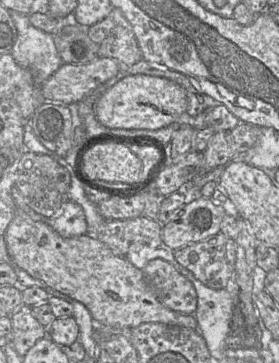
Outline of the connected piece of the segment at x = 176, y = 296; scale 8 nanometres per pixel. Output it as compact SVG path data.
M163 259L151 260L142 272L164 306L179 313L194 314L197 308L196 290L169 262Z

